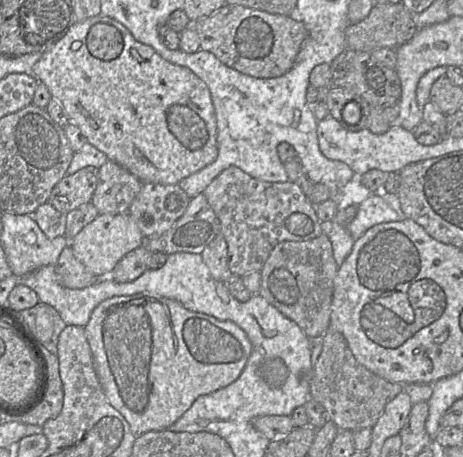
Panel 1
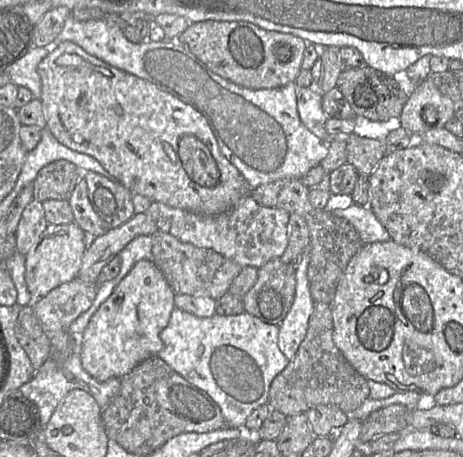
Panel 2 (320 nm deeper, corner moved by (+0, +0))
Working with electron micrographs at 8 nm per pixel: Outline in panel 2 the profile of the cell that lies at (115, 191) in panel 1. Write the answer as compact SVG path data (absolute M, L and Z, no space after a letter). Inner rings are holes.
M80 178L74 187L68 202L76 223L88 237L97 237L110 230L109 225L102 220L93 210L89 198L87 184L84 178Z

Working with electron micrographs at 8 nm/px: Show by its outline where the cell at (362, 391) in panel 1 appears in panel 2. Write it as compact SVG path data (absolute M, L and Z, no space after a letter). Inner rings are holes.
M316 303L308 330L296 355L271 383L267 404L285 416L305 414L320 405L336 406L345 414L370 398L368 380L346 360L333 341L333 317L329 304Z

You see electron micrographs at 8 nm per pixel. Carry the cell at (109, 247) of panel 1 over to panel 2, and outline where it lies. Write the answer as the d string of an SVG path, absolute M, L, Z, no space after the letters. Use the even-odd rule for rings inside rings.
M74 222L69 223L69 224L48 224L47 228L41 234L41 236L39 237L37 242L31 247L31 249L25 255L25 281L26 281L28 291L31 295L31 301L26 305L34 306L42 297L47 295L51 290L57 288L58 286L60 286L68 281L75 279L78 276L78 273L79 273L79 270L80 270L81 264L82 264L82 258L83 258L84 252L88 246L88 238L94 238L94 237L88 237L85 234L85 232Z

